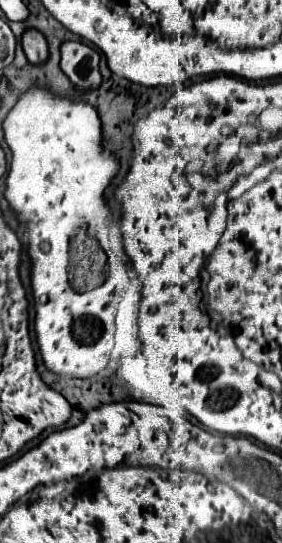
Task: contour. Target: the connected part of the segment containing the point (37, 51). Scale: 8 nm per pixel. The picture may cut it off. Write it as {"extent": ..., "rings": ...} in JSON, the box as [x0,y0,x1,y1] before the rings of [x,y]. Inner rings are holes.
{"extent":[20,29,48,63],"rings":[[[26,29],[20,43],[30,63],[44,63],[48,59],[48,45],[38,29]]]}

